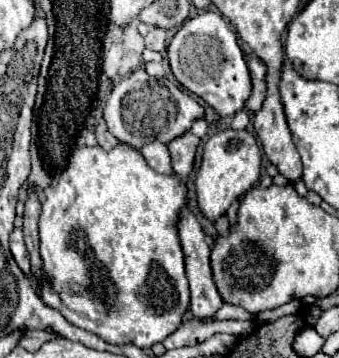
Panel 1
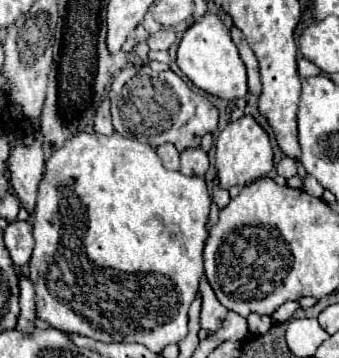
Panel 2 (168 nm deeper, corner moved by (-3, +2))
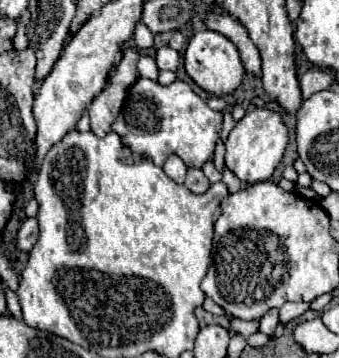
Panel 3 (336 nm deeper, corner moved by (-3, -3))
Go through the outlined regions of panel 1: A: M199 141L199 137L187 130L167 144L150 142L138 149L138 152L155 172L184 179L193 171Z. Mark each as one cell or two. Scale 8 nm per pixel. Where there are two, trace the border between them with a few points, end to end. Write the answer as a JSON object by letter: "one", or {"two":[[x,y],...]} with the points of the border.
{"A":{"two":[[166,144],[170,159],[174,174]]}}

